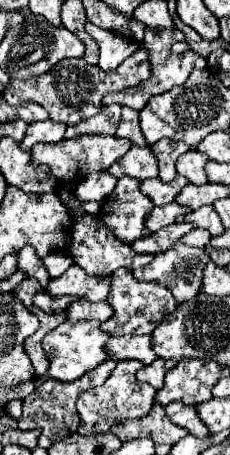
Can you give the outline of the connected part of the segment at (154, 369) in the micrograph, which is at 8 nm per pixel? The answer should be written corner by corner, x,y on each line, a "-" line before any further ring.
157,359
157,361
151,363
149,367
143,367
143,369
137,373
137,379
153,385
153,387
159,391
159,389
163,389
163,377
165,377
165,373
171,371
175,365
177,365
175,361

